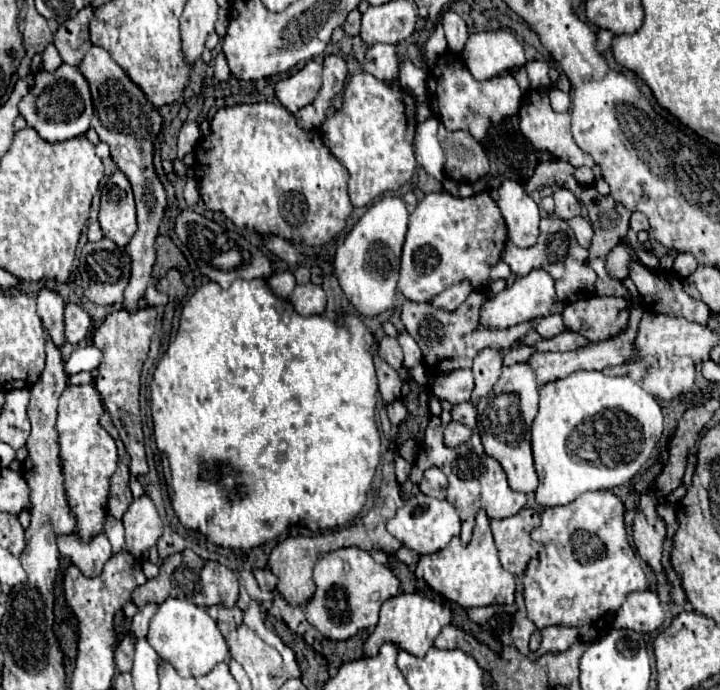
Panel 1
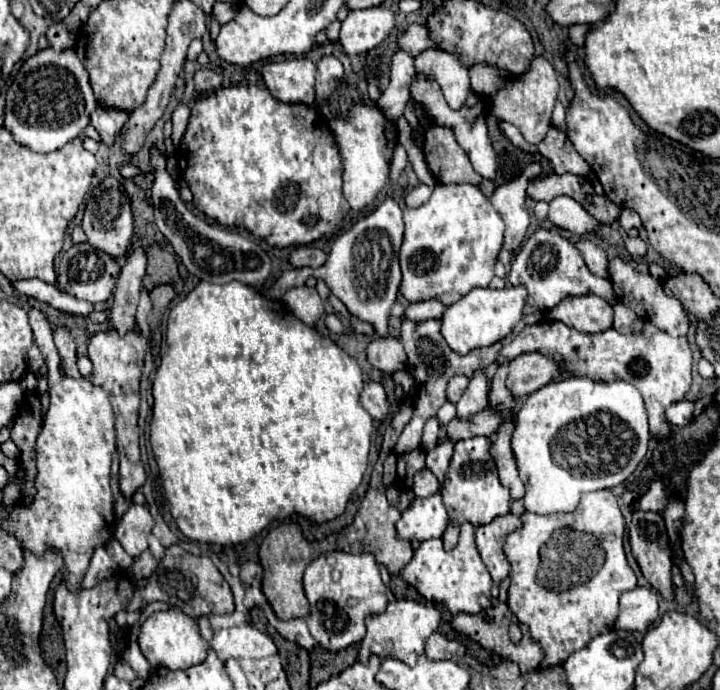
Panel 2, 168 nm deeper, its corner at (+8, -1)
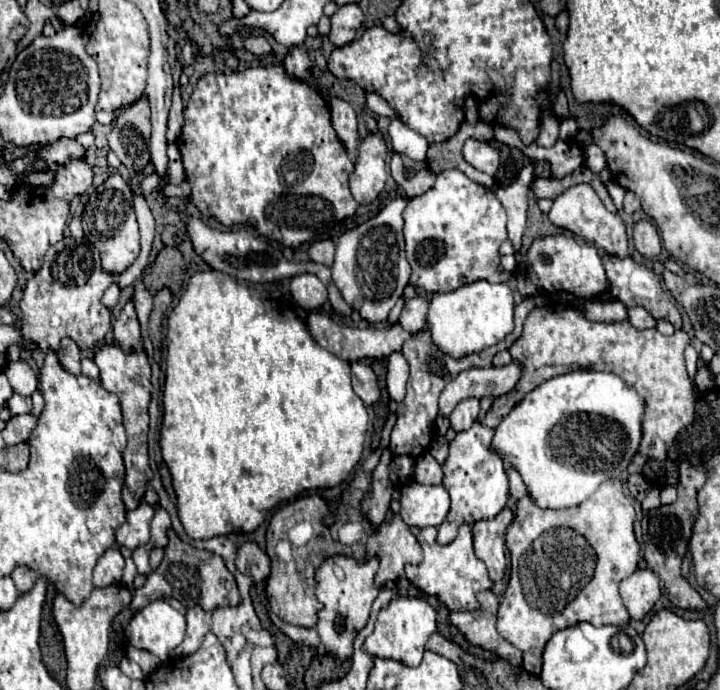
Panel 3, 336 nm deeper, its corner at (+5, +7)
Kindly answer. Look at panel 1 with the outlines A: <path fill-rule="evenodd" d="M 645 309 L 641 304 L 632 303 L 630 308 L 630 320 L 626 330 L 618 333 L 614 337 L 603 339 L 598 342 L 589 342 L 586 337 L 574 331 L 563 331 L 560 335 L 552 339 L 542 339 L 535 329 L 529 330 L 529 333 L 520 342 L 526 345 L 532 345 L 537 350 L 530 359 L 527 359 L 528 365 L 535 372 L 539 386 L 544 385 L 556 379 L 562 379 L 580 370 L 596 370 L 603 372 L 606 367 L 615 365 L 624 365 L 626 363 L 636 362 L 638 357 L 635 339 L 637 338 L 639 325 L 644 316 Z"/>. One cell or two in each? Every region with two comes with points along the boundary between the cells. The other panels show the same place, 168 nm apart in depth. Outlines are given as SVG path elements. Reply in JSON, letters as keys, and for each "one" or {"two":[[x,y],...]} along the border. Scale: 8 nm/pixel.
{"A":{"two":[[588,342],[565,351],[537,350]]}}

